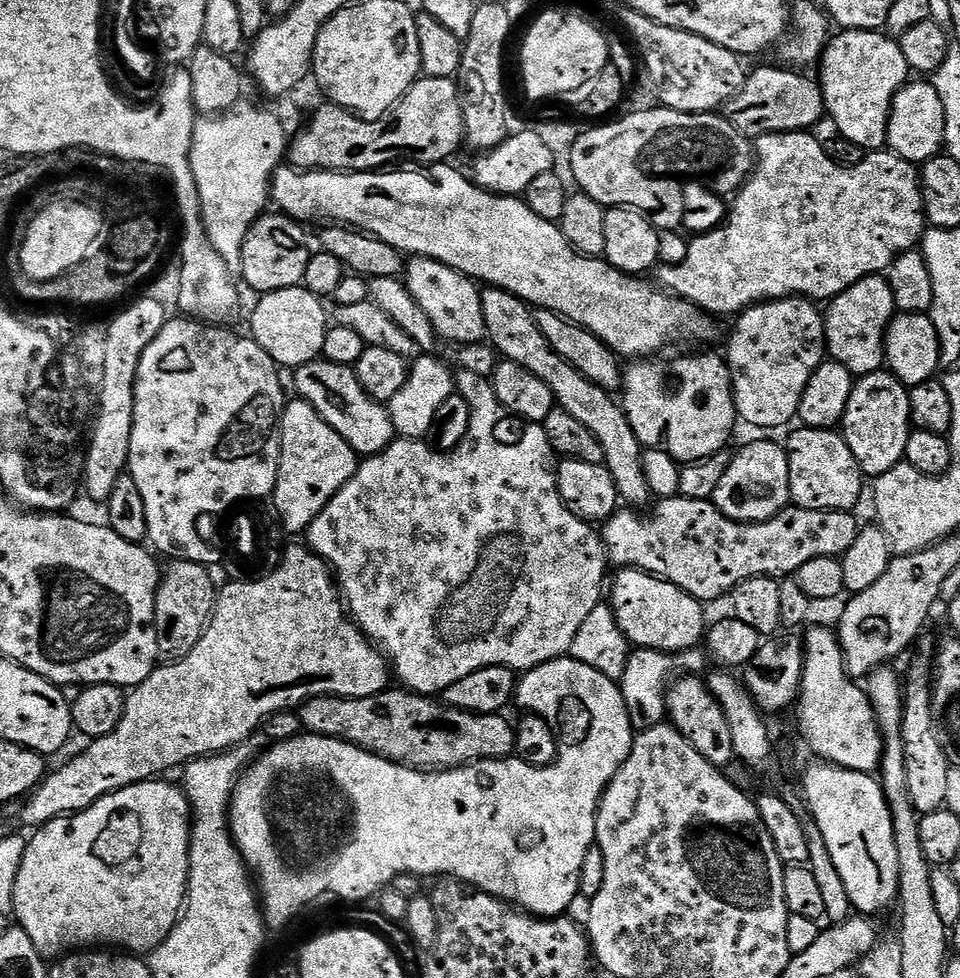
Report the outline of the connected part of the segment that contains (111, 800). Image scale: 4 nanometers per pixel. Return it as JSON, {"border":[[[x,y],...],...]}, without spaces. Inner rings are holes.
{"border":[[[153,778],[141,784],[131,784],[117,792],[95,800],[86,810],[71,816],[59,816],[57,820],[42,825],[31,833],[28,849],[22,858],[18,878],[14,882],[12,912],[17,916],[19,927],[34,942],[34,946],[45,958],[60,958],[77,950],[88,950],[93,946],[107,946],[112,950],[127,950],[132,954],[150,954],[174,930],[180,920],[188,898],[188,867],[190,866],[190,842],[192,841],[192,805],[179,783],[167,784],[167,779]]]}

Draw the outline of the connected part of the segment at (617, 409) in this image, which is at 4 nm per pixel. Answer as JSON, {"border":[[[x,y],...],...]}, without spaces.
{"border":[[[488,286],[481,291],[480,301],[484,330],[491,346],[503,359],[530,370],[530,374],[537,375],[542,378],[542,382],[546,382],[546,386],[550,386],[557,405],[564,408],[566,414],[578,418],[578,422],[582,422],[582,426],[586,426],[586,430],[590,430],[590,434],[598,438],[604,451],[604,464],[614,478],[621,501],[633,509],[643,509],[643,504],[647,500],[651,501],[653,495],[640,465],[642,445],[624,417],[623,407],[618,403],[617,397],[615,400],[612,397],[615,395],[609,389],[600,388],[590,382],[590,378],[583,376],[576,367],[552,349],[542,330],[538,330],[533,309],[523,300],[506,290]]]}

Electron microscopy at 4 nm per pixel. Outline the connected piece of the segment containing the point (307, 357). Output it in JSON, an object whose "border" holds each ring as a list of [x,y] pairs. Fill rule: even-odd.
{"border":[[[303,286],[265,292],[259,297],[252,312],[251,339],[281,368],[295,370],[311,360],[321,359],[330,327],[330,312],[324,309],[325,301],[310,294]]]}

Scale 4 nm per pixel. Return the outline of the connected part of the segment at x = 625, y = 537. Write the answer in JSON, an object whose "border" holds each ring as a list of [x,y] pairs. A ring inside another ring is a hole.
{"border":[[[679,494],[661,499],[653,516],[640,516],[636,510],[618,510],[602,525],[604,551],[613,569],[636,568],[648,572],[661,580],[668,580],[686,594],[701,602],[727,597],[733,588],[749,580],[751,576],[771,576],[788,578],[810,558],[819,556],[843,557],[858,531],[855,515],[852,512],[819,512],[789,506],[777,516],[757,524],[746,524],[742,520],[731,520],[723,516],[711,500],[691,500]]]}

